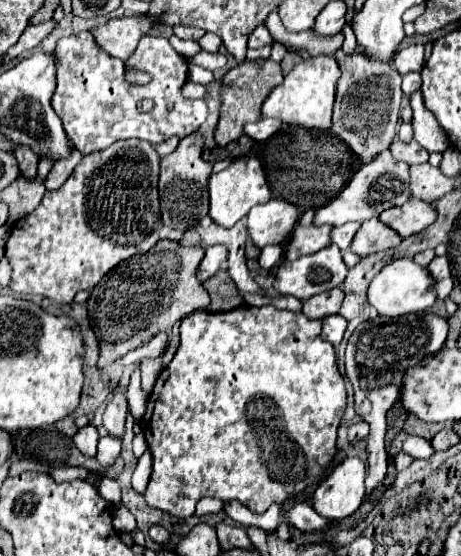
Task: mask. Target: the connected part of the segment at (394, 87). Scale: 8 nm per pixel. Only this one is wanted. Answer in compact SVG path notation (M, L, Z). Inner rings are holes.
M344 51L334 53L336 63L340 65L342 77L336 83L336 101L332 113L332 131L350 145L362 163L372 161L382 151L390 149L390 143L396 135L396 123L400 113L400 83L402 77L392 65L370 61L360 53L344 55Z

